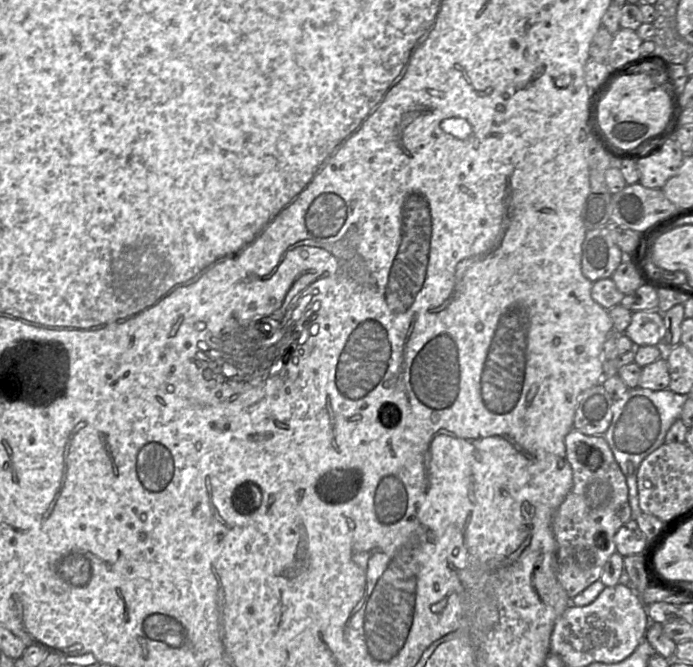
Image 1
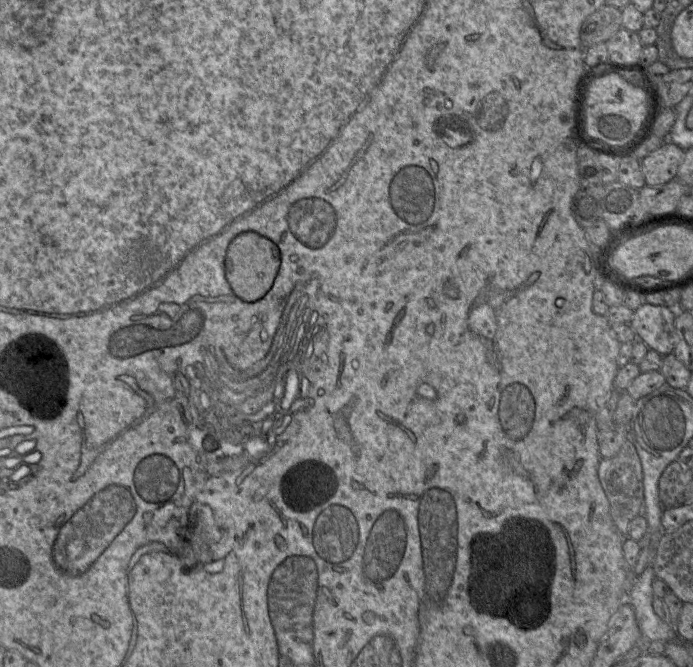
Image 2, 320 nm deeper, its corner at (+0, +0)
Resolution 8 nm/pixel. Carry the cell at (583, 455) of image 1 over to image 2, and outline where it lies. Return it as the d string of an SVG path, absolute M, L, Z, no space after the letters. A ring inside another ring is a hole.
M626 439L619 452L611 458L601 458L598 477L610 505L613 522L624 537L628 538L630 522L642 514L644 507L644 489L642 465L634 444Z

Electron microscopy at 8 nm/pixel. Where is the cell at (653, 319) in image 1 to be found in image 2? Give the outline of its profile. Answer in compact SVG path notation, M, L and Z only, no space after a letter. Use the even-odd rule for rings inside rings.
M643 303L634 311L629 324L637 340L665 356L673 353L676 345L675 319L674 312L668 307Z

